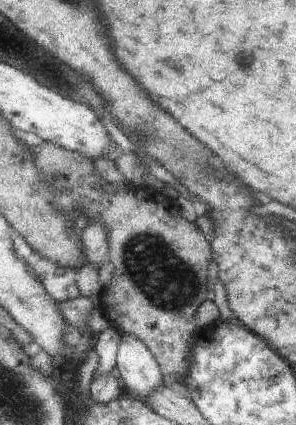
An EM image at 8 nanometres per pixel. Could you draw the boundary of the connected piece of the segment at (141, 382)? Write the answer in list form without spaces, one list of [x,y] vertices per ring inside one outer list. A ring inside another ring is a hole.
[[[124,334],[117,368],[117,374],[125,381],[126,392],[143,400],[150,398],[156,388],[167,385],[158,358],[136,335]]]

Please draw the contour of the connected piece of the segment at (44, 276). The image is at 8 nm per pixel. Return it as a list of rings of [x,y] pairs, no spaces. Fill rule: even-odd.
[[[44,258],[32,259],[32,272],[44,281],[48,292],[56,300],[74,300],[82,297],[82,290],[78,286],[77,269],[56,264],[54,260]]]

